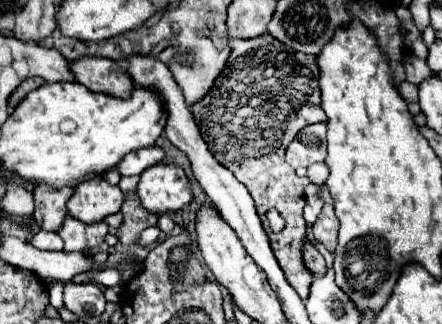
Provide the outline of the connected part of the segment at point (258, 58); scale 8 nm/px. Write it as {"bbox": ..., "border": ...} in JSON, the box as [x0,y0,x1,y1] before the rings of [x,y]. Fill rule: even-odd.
{"bbox":[191,34,325,298],"border":[[[269,34],[251,40],[229,40],[229,60],[215,80],[213,88],[191,106],[193,118],[219,164],[233,172],[243,182],[255,200],[257,214],[277,254],[287,280],[301,298],[309,296],[313,274],[303,262],[305,246],[305,186],[307,178],[299,178],[285,162],[285,148],[295,134],[315,122],[325,122],[321,108],[321,92],[317,86],[319,68],[315,56],[295,52]],[[277,208],[285,218],[285,228],[273,234],[267,226],[267,210]]]}

